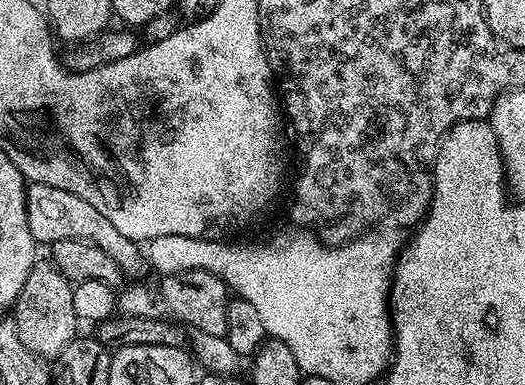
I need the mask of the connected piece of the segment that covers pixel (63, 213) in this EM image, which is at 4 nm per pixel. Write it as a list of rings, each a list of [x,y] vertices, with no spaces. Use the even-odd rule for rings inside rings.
[[[30,184],[26,189],[26,213],[28,214],[28,230],[32,230],[32,238],[34,243],[39,246],[52,246],[61,240],[87,240],[89,244],[100,246],[100,250],[104,250],[104,254],[108,254],[112,258],[112,262],[116,262],[116,266],[120,266],[123,277],[138,278],[142,271],[147,271],[148,264],[144,259],[144,252],[140,249],[139,241],[132,238],[124,238],[124,234],[120,234],[120,230],[116,230],[116,226],[112,226],[112,222],[108,222],[108,218],[104,218],[104,214],[100,214],[100,210],[95,210],[89,202],[84,202],[84,198],[76,198],[76,194],[68,194],[68,190],[56,190],[56,186],[44,186],[43,184]]]

